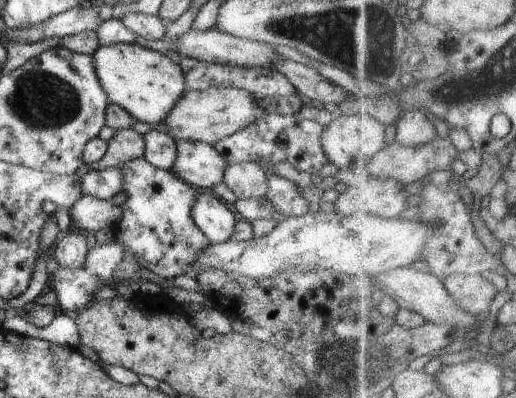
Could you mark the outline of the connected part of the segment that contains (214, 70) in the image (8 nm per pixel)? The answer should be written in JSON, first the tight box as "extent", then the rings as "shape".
{"extent":[180,58,296,98],"shape":[[[182,58],[180,65],[182,67],[182,72],[184,72],[187,91],[202,91],[211,86],[223,86],[238,90],[246,90],[246,92],[262,96],[262,98],[264,98],[264,96],[270,98],[276,98],[276,96],[288,96],[294,94],[296,91],[284,74],[275,74],[272,73],[271,70],[264,70],[264,68],[221,65],[192,58]]]}

